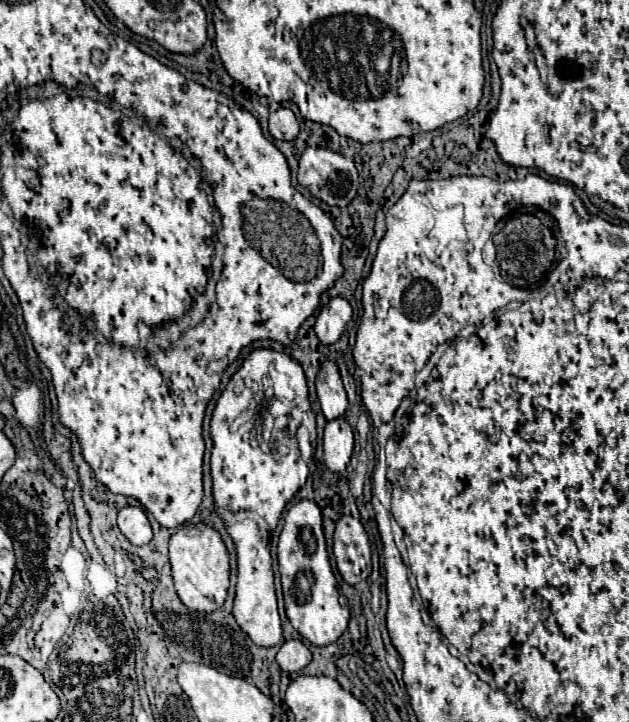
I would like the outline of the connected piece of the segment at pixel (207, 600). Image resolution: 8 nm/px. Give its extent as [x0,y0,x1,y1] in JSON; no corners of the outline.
[170,523,230,613]

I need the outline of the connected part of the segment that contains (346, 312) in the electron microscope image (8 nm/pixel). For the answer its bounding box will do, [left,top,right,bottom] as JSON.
[314,297,352,345]

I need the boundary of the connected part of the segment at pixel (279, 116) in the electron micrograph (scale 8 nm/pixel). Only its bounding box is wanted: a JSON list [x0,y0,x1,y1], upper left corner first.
[268,107,300,141]

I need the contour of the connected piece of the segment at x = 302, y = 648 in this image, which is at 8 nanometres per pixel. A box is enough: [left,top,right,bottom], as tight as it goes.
[276,639,312,673]

